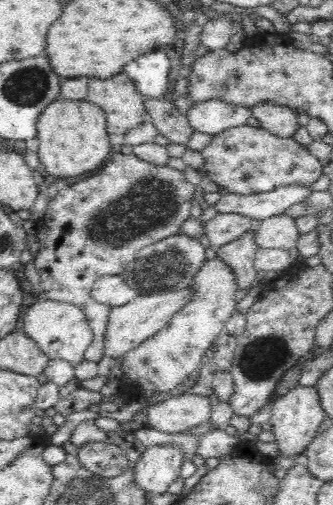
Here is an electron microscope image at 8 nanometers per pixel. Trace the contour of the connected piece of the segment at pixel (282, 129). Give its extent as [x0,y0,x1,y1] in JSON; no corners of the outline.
[250,101,298,138]

